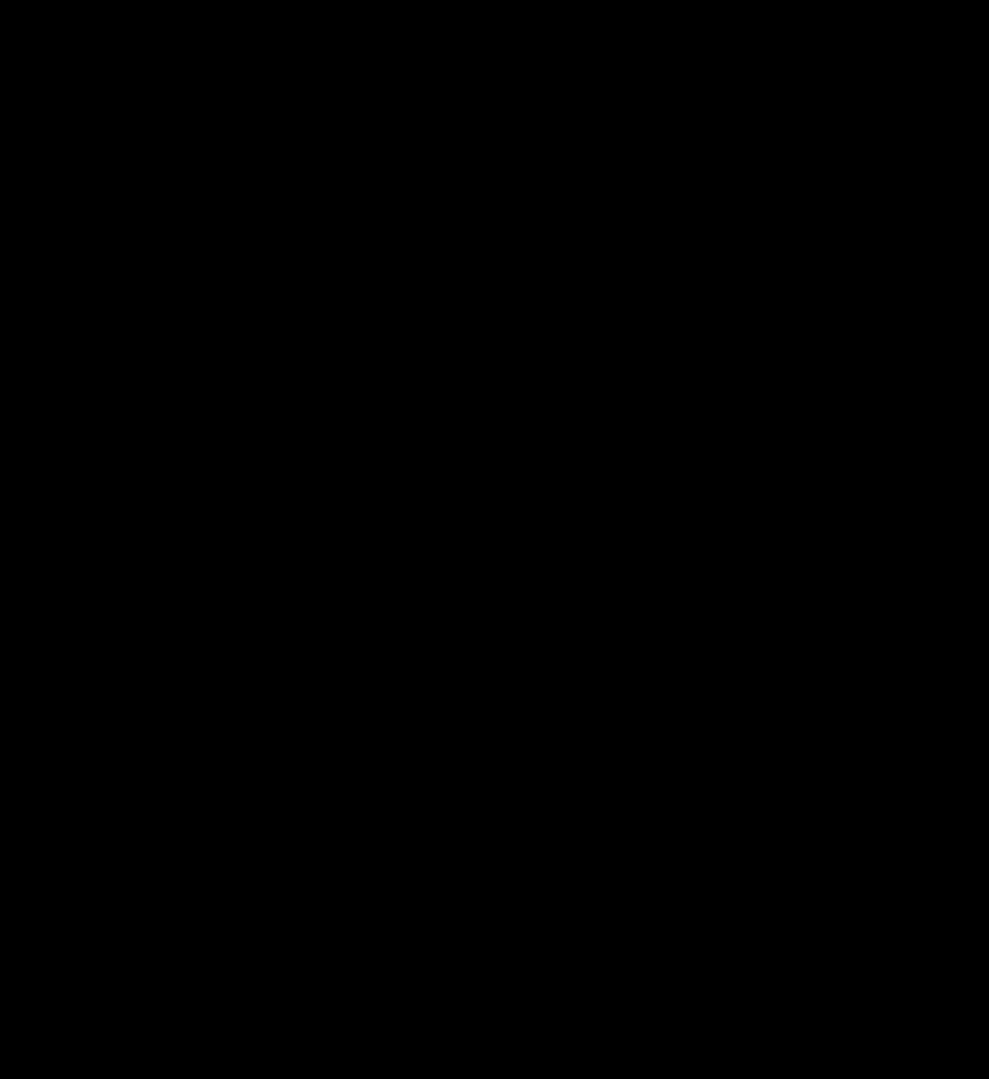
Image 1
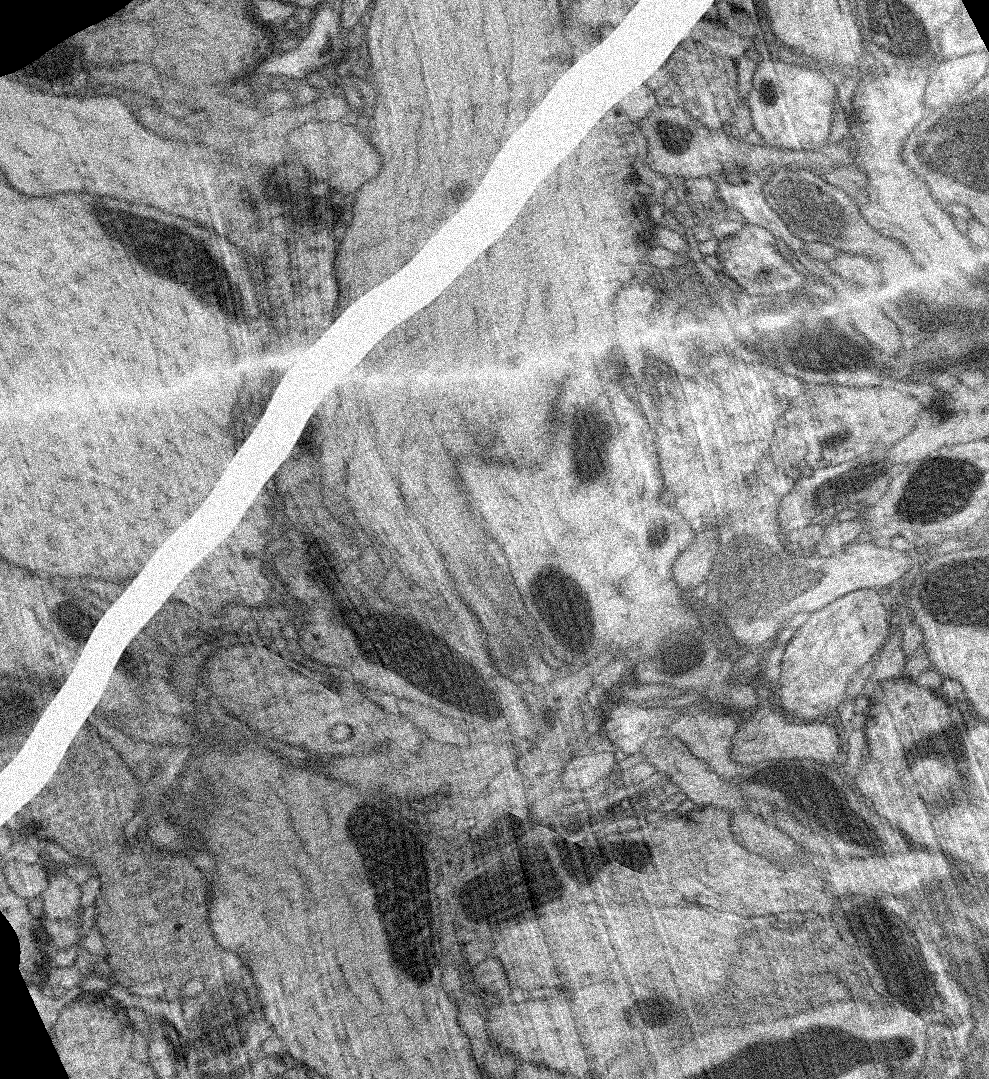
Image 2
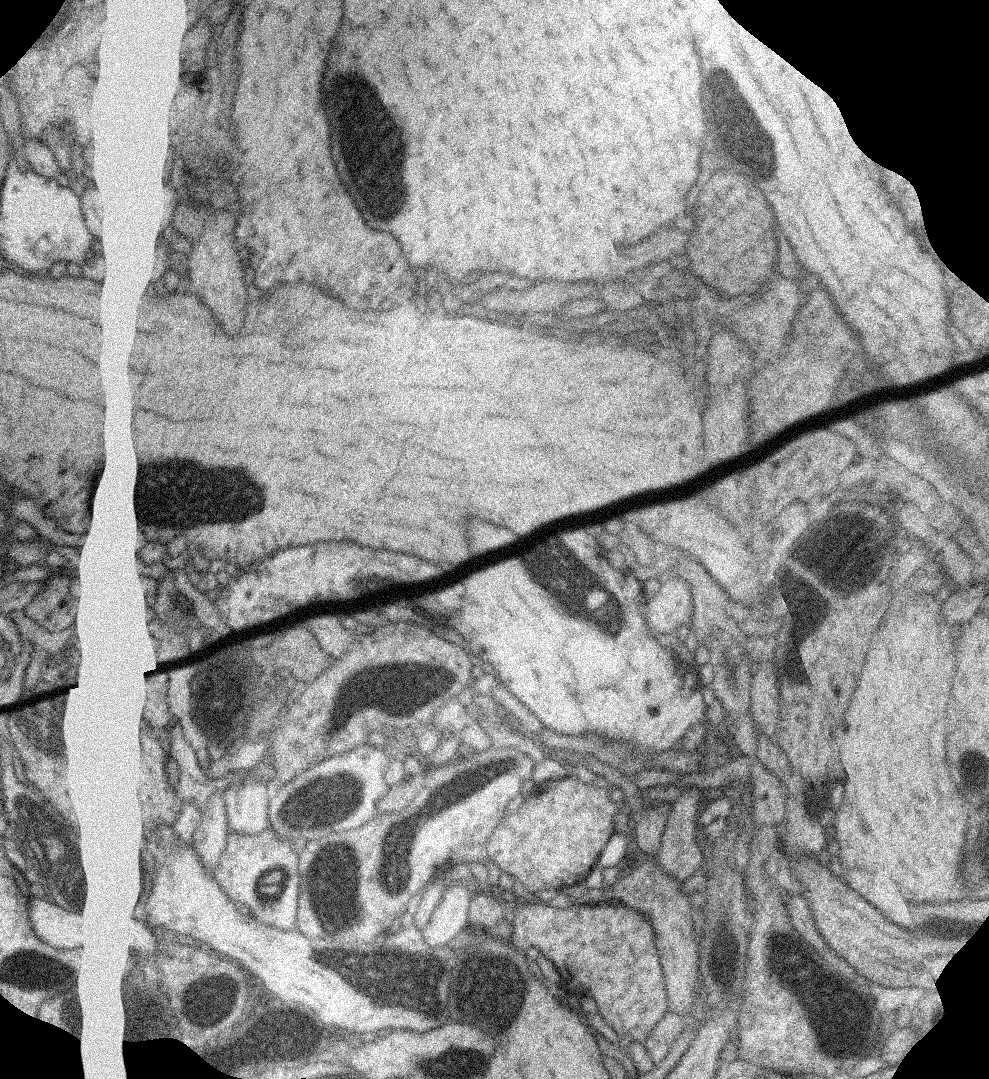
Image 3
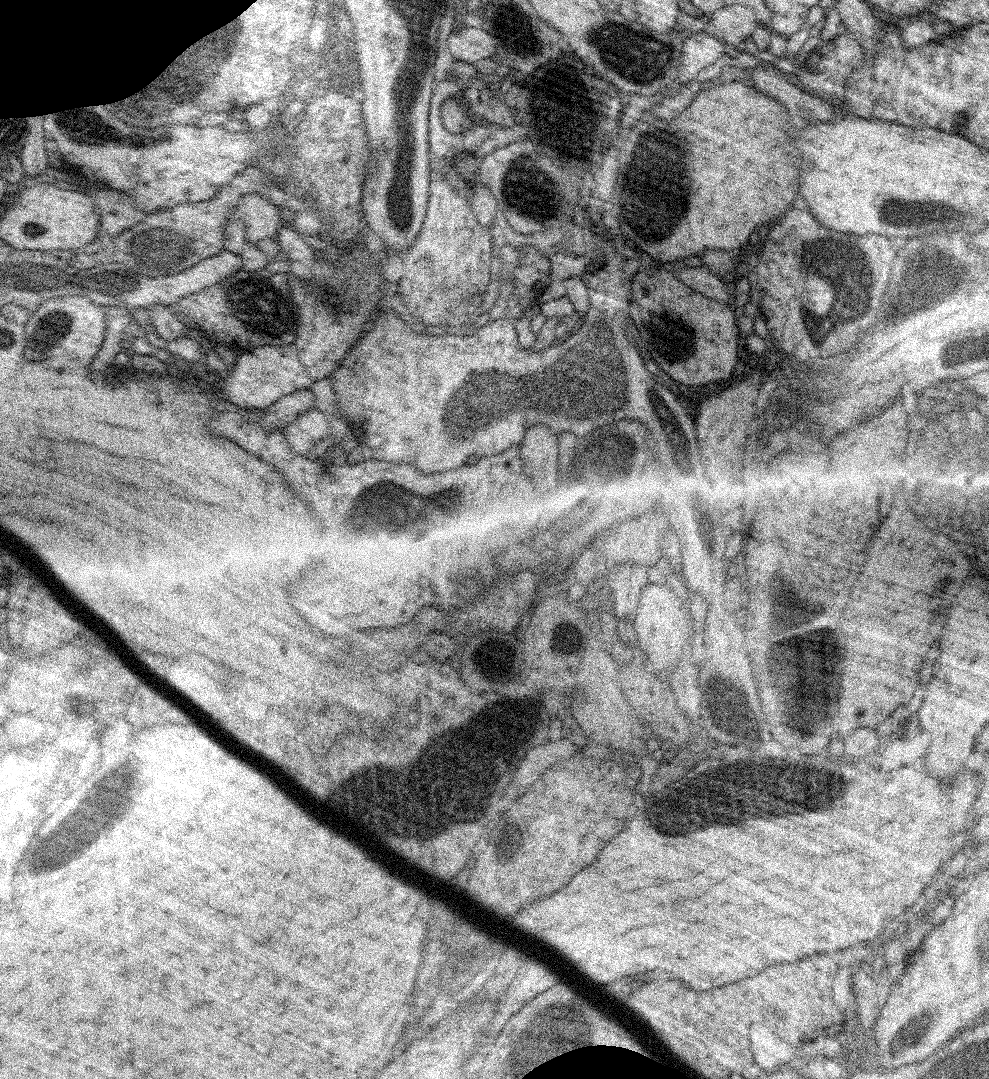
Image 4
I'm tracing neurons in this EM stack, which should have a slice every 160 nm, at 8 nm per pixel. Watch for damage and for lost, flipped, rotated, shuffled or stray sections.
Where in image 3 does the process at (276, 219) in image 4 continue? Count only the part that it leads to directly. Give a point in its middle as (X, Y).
(153, 691)

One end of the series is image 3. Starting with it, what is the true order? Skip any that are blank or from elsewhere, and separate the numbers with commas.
3, 2, 4

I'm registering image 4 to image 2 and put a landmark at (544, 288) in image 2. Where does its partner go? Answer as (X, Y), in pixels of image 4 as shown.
(223, 491)

